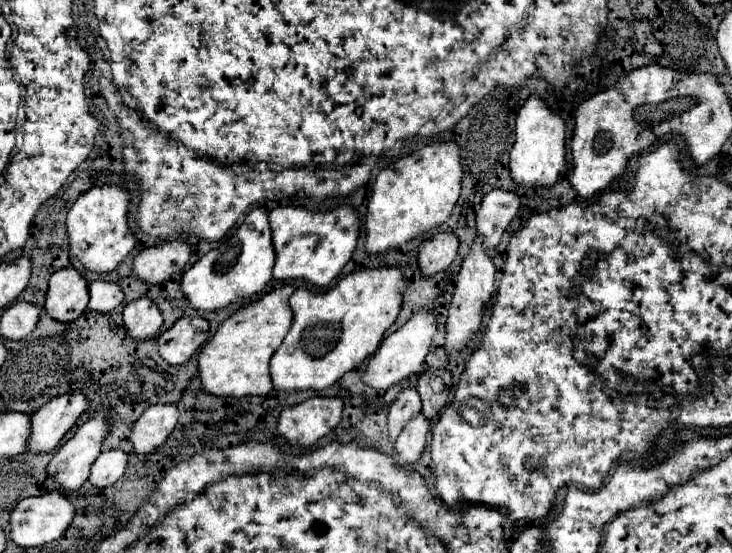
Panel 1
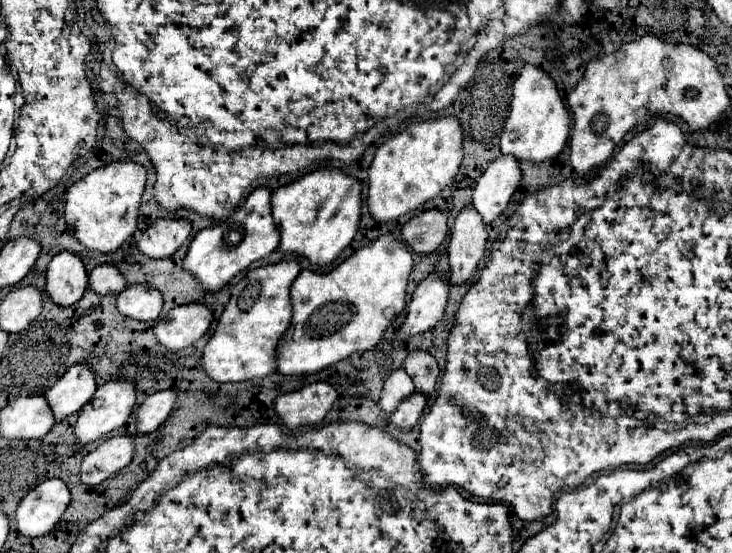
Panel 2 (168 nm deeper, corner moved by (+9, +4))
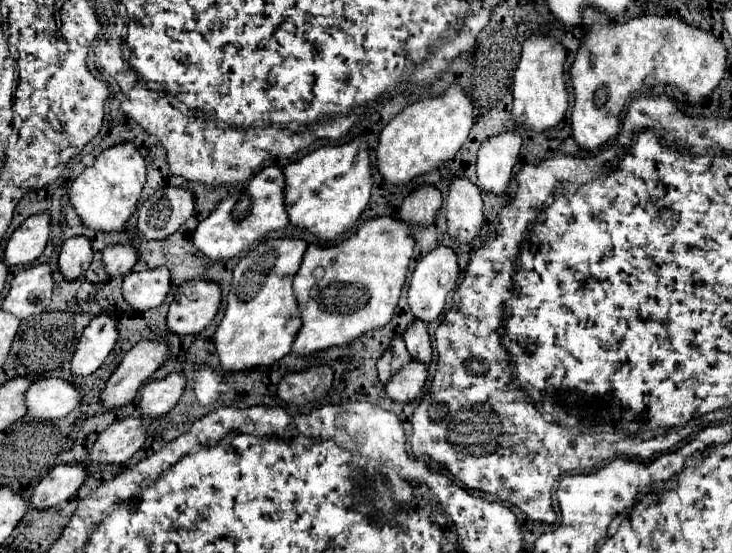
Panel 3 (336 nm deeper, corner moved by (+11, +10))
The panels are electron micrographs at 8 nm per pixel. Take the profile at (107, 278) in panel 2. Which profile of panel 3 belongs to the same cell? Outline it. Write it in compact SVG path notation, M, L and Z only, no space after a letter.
M113 244L103 250L103 262L109 276L125 276L137 262L137 250L129 244Z

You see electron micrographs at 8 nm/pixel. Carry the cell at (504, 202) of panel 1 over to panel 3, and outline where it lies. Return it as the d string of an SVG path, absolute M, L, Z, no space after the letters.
M501 132L485 140L485 144L481 144L477 154L477 178L479 186L485 192L493 194L505 192L513 174L513 166L519 160L519 150L521 150L519 132Z

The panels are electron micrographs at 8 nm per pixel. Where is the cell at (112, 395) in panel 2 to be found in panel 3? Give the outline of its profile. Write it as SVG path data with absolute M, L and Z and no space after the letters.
M141 340L141 344L135 344L123 356L119 368L111 374L101 394L101 406L105 410L115 410L129 404L139 386L145 384L157 368L161 368L161 364L167 360L167 354L169 346L165 340Z

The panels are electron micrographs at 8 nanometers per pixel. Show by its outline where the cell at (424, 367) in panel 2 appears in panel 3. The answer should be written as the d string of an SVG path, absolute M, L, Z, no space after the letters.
M415 320L411 326L407 326L403 338L413 360L419 360L423 364L431 362L431 342L427 334L427 322Z

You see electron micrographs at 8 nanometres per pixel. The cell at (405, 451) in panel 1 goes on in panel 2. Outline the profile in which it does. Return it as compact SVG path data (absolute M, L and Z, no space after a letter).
M413 392L409 398L405 398L405 400L397 406L397 410L395 410L393 416L391 416L391 422L393 422L399 430L411 430L411 428L419 422L425 404L427 404L427 398L425 398L423 394L419 394L419 392Z

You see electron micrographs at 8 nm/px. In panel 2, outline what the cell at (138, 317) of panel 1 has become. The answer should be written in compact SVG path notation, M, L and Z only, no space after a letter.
M145 284L127 286L123 292L117 294L117 310L123 316L139 322L157 320L161 306L163 306L161 294Z

